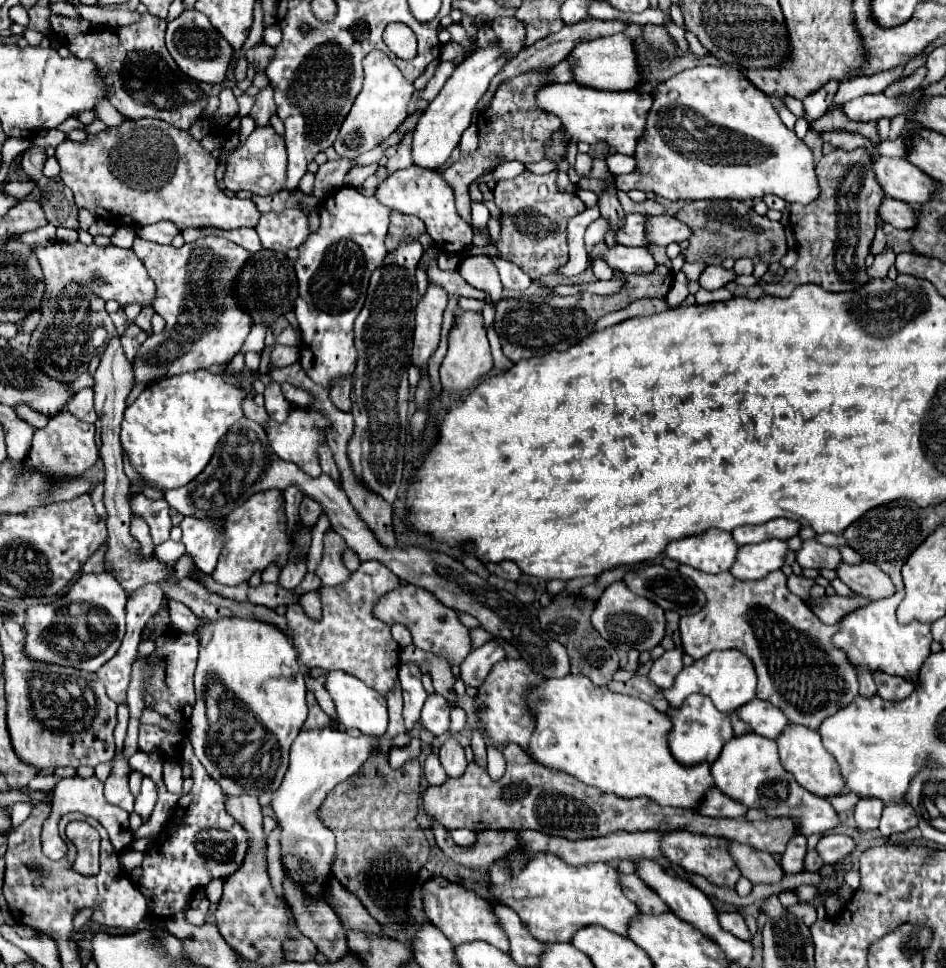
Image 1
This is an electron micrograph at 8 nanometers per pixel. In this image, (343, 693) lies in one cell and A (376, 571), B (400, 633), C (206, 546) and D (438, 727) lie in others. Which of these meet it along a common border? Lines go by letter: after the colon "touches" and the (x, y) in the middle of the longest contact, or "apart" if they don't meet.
A: touches (358, 679)
B: apart
C: apart
D: apart

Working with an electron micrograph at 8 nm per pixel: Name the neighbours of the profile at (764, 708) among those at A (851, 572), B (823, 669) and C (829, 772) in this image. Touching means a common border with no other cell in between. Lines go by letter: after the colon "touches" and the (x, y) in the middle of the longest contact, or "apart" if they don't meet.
A: apart
B: touches (775, 706)
C: touches (782, 730)

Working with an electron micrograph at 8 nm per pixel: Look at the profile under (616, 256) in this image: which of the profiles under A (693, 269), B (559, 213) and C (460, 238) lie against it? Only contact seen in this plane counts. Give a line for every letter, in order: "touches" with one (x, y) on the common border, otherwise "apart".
A: apart
B: apart
C: apart

